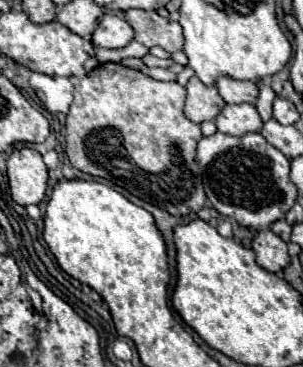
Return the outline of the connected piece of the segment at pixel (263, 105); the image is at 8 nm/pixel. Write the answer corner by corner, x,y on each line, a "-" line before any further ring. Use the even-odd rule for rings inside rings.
259,81
257,85
259,85
261,93
259,93
259,97
257,97
255,109
259,111
259,115
261,115
263,121
269,121
269,119
273,119
273,99
275,99
275,93
273,93
271,87
263,85
261,81

